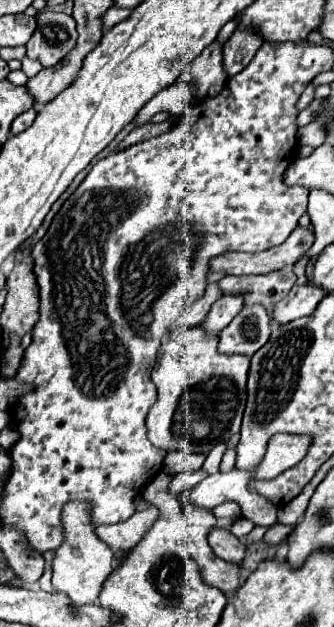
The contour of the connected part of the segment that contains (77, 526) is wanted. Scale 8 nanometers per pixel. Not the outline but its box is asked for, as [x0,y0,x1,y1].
[50,501,114,605]

